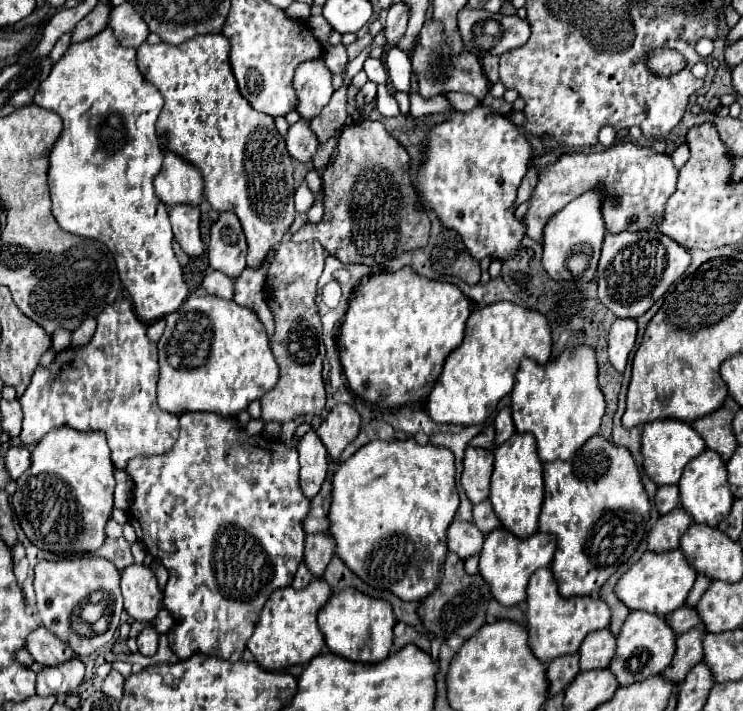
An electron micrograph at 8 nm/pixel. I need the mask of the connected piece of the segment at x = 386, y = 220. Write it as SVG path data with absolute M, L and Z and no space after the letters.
M363 120L345 126L335 156L323 172L325 214L317 224L305 224L293 242L319 240L321 246L345 264L385 264L391 258L423 248L429 240L431 220L421 210L419 194L411 182L407 150L381 122Z

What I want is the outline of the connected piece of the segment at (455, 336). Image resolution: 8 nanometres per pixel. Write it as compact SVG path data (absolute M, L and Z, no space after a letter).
M409 266L397 272L379 272L371 276L365 284L357 286L341 326L339 358L349 388L357 396L385 408L397 408L425 400L437 376L441 374L447 354L461 344L469 314L469 300L455 284L423 278Z

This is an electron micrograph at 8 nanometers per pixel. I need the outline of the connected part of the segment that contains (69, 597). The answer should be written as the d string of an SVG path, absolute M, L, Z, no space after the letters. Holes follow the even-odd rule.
M83 556L83 558L65 558L57 562L39 562L35 566L35 594L37 594L37 610L41 614L43 626L53 632L59 640L63 640L67 646L73 648L73 652L79 658L85 658L93 652L97 652L103 644L107 644L115 630L119 628L119 616L123 612L123 598L119 590L119 570L113 566L113 562L97 556ZM93 592L107 592L113 598L113 614L111 614L111 624L105 634L97 634L93 638L87 636L75 636L71 632L71 614L75 608L87 600Z

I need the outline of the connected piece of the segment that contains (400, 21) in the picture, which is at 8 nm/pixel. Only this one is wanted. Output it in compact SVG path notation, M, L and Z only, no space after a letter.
M395 2L389 8L387 22L385 22L385 36L387 36L387 44L389 46L395 46L397 40L403 36L405 28L407 28L409 12L411 12L411 8L405 2Z

